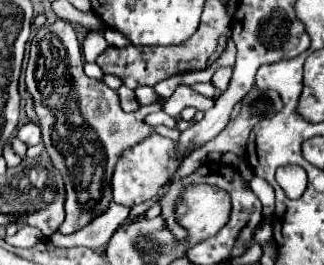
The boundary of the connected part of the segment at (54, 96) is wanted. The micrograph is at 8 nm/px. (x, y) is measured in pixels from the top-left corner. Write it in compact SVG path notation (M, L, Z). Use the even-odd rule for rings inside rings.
M51 22L45 24L43 28L37 30L37 34L31 40L31 54L29 54L29 64L27 64L27 90L31 92L33 100L35 100L35 112L39 118L39 126L43 132L43 142L45 142L45 150L51 158L51 162L55 164L55 168L59 168L63 182L65 182L65 220L59 226L61 234L71 234L77 232L79 228L83 228L85 224L89 224L95 216L99 216L109 200L111 200L111 174L113 174L113 166L117 162L117 156L129 148L139 144L141 140L145 140L151 132L157 132L163 137L168 137L177 141L181 132L177 129L165 128L165 126L147 126L143 122L143 118L151 112L159 112L161 110L161 102L159 104L151 104L151 106L141 106L137 112L125 114L117 102L117 92L107 88L103 82L93 80L89 76L85 76L83 72L83 56L81 56L81 46L77 40L77 34L73 30L73 26L69 22ZM81 174L81 186L83 188L71 188L73 182L79 180Z

